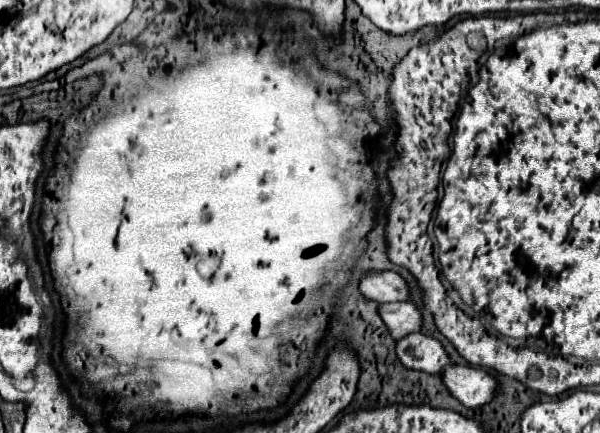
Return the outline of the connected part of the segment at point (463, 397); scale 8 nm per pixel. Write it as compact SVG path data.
M462 365L444 367L442 379L448 391L464 407L472 407L472 409L488 405L496 397L500 387L490 373L474 367L462 367Z

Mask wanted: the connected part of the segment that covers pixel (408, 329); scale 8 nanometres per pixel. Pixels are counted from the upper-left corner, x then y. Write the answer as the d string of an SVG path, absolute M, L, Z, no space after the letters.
M406 301L406 303L382 303L380 305L380 317L388 325L390 335L400 341L410 333L418 333L422 329L422 313L420 309Z

